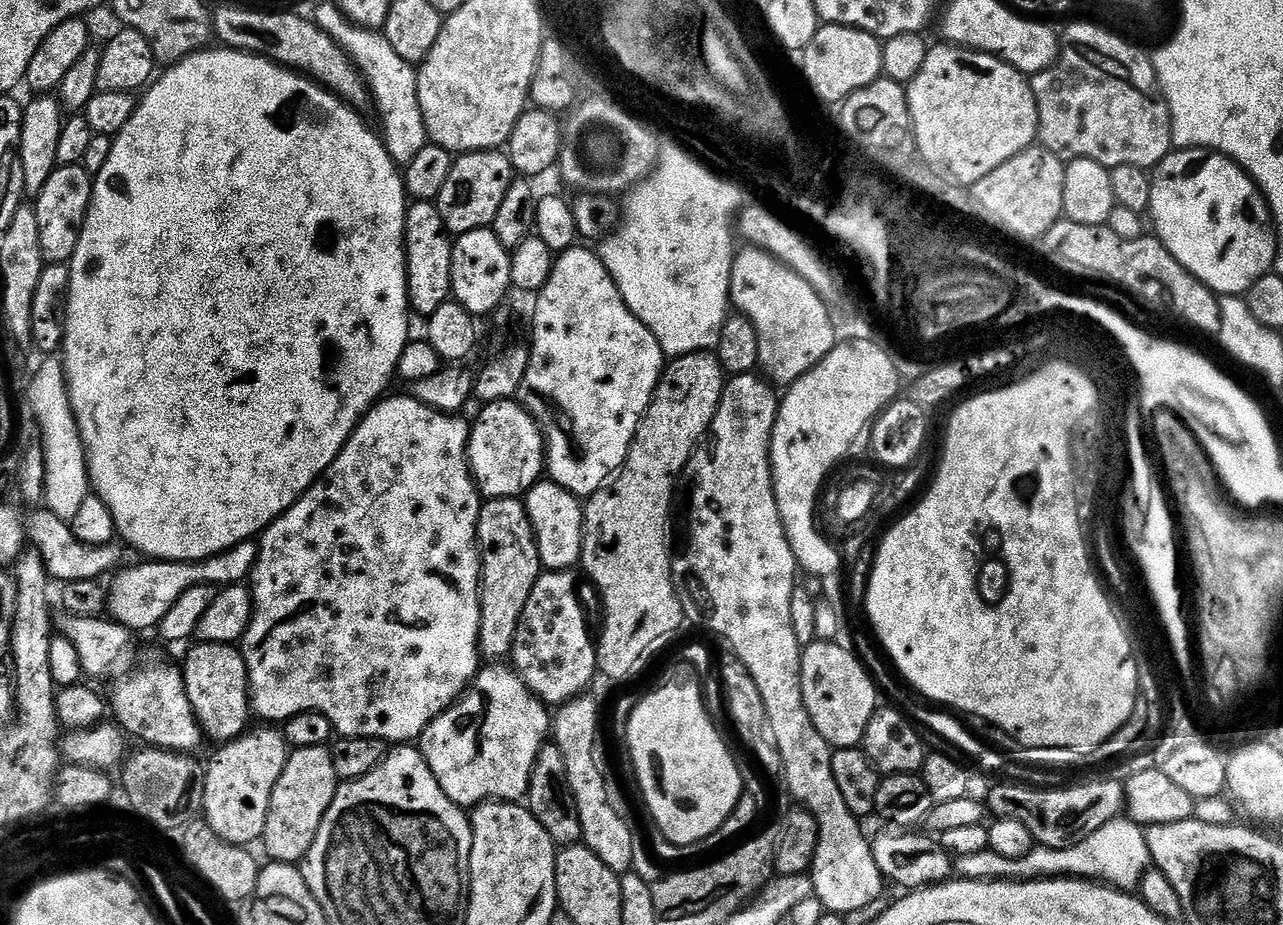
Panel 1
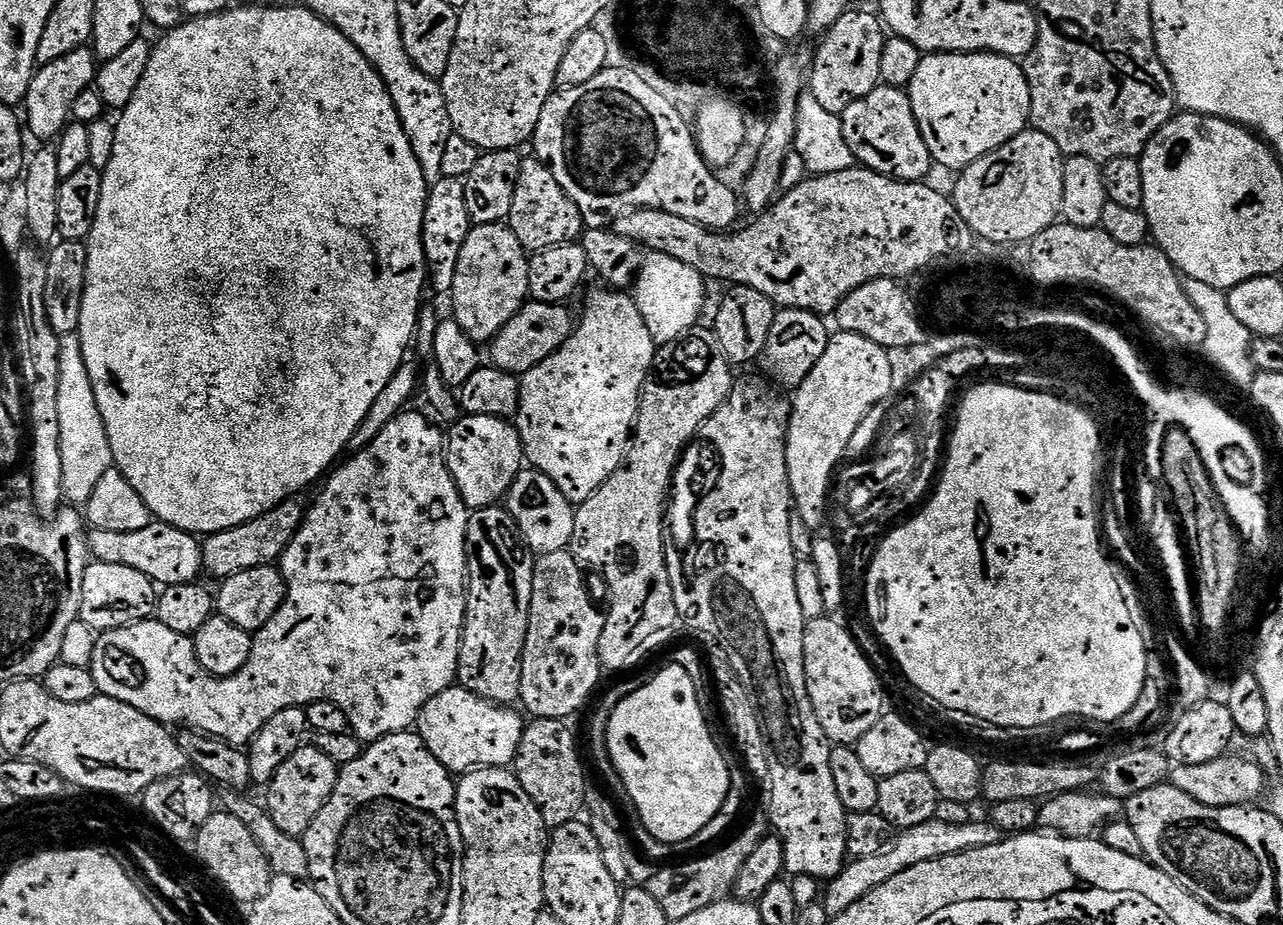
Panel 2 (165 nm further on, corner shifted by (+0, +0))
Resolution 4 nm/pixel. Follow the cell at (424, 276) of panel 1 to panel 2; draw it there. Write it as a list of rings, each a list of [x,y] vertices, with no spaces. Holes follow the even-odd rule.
[[[441,178],[436,184],[429,187],[422,222],[422,246],[431,291],[433,288],[436,292],[448,294],[451,293],[454,286],[454,274],[458,266],[458,254],[462,254],[462,242],[466,242],[468,231],[474,227],[465,202],[463,180]]]

